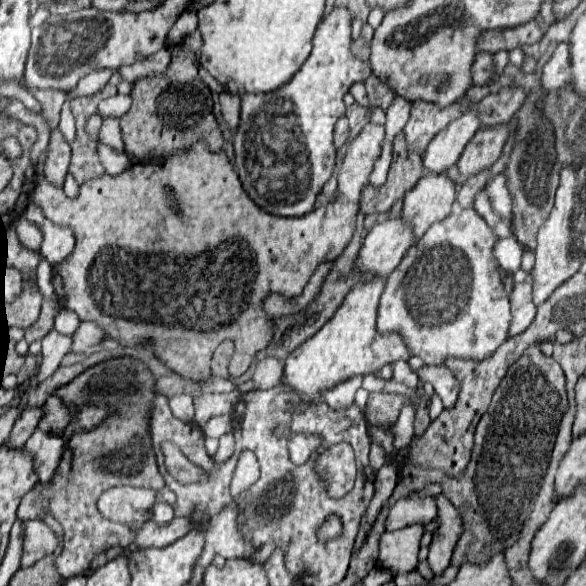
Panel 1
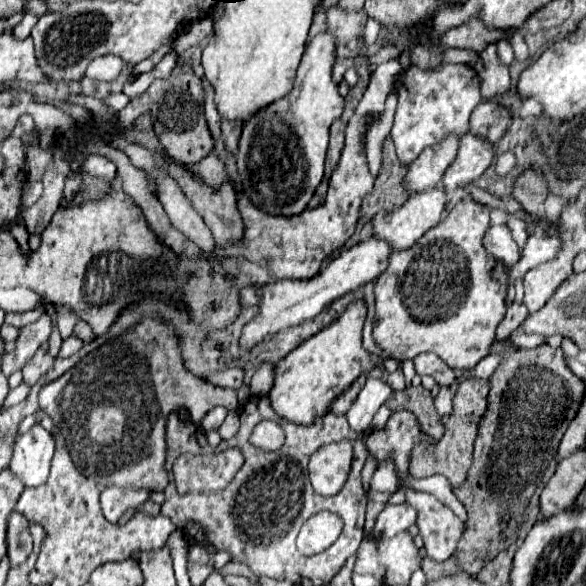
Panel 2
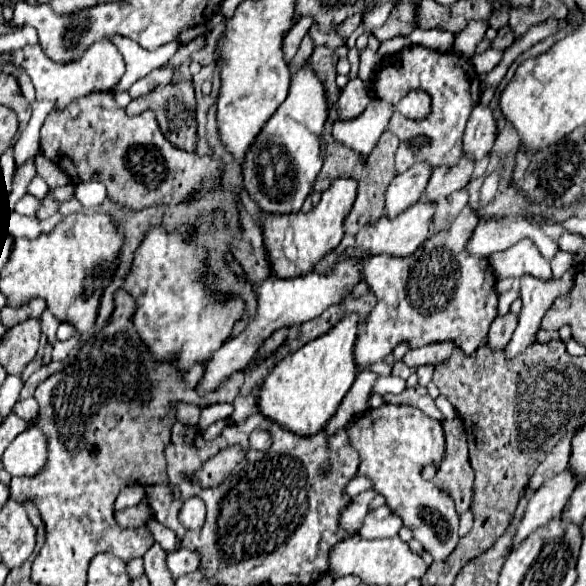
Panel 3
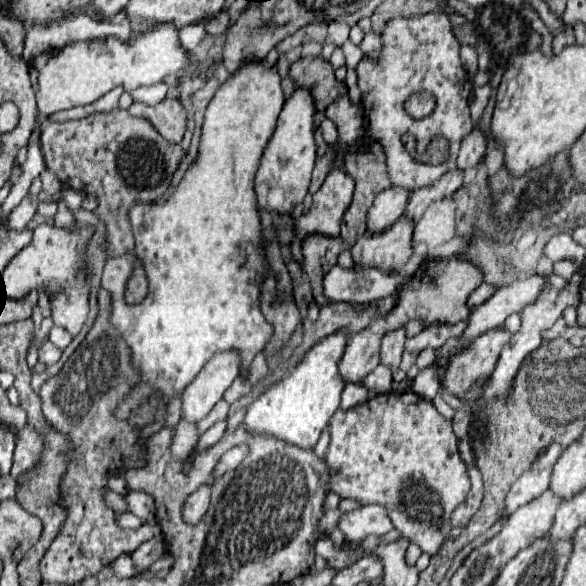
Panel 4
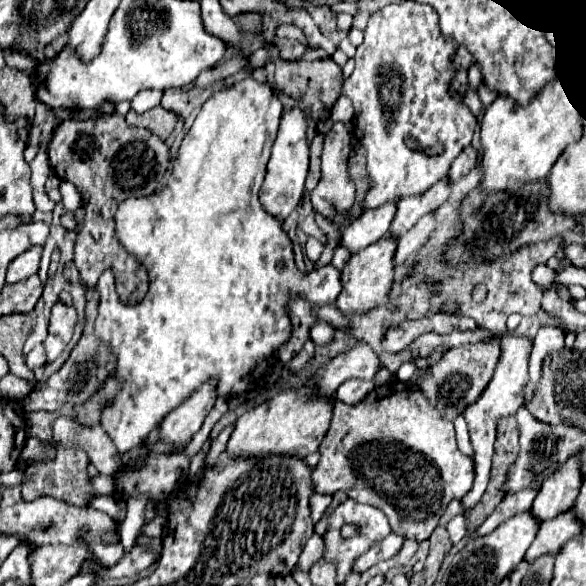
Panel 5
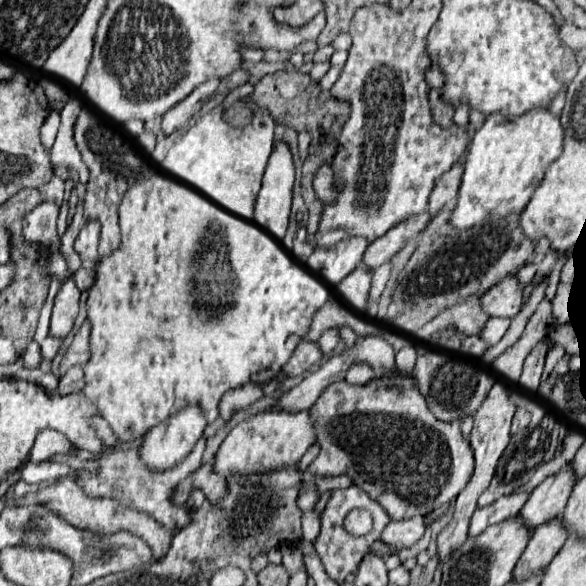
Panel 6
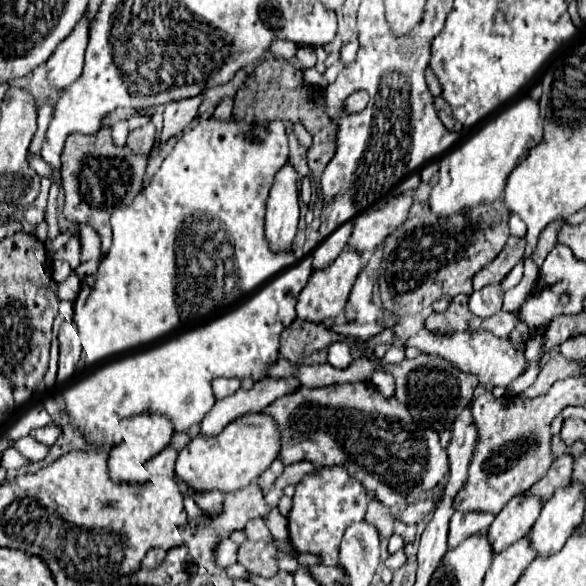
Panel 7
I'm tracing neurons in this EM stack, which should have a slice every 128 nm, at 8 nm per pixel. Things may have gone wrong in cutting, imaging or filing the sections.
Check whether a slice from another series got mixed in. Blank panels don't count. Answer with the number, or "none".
none

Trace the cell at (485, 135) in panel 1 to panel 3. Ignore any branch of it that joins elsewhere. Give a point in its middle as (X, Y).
(445, 181)

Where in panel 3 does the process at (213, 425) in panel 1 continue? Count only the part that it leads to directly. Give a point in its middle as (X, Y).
(218, 411)

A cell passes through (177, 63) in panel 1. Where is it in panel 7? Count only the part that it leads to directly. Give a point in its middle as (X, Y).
(141, 141)

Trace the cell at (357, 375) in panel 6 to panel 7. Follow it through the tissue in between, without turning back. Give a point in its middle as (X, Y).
(340, 357)

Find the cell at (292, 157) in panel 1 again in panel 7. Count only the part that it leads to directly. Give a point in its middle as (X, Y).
(281, 229)

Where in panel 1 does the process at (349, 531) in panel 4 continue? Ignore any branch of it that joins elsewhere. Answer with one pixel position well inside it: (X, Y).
(406, 512)

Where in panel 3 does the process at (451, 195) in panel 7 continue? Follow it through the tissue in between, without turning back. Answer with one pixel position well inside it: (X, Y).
(549, 97)

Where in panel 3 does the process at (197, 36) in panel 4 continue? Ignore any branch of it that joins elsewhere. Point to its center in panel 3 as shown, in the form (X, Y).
(139, 63)

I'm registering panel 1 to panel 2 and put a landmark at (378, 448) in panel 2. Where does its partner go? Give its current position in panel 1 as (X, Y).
(378, 448)

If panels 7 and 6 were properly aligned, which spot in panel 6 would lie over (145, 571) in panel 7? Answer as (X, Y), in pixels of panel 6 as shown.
(153, 567)

